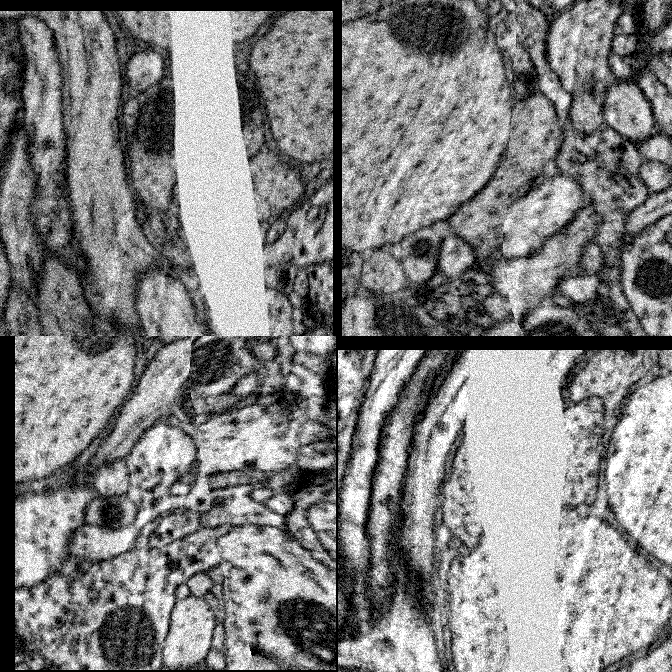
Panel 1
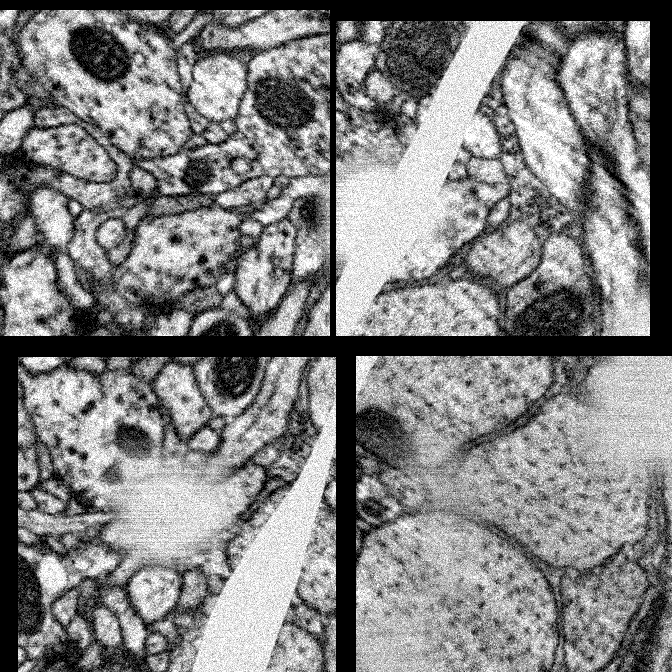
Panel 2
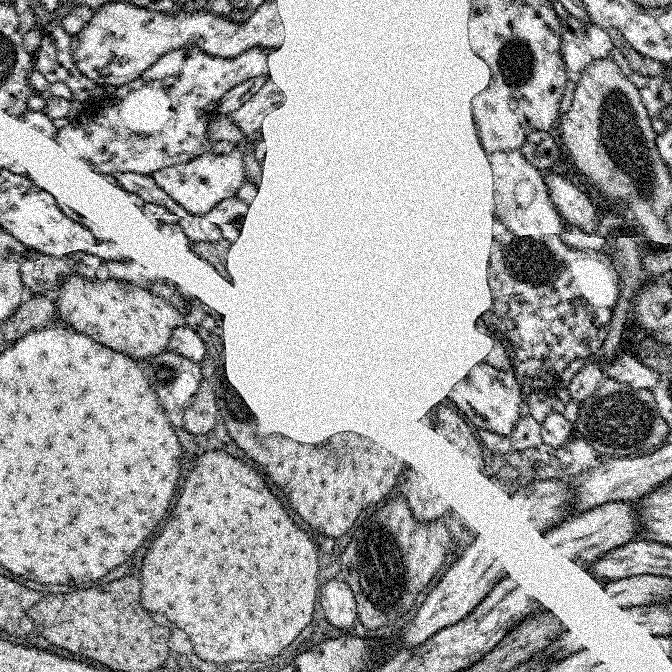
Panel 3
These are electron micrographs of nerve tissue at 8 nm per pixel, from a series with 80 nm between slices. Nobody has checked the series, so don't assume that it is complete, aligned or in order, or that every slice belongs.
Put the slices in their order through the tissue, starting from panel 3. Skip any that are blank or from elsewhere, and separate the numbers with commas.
3, 2, 1

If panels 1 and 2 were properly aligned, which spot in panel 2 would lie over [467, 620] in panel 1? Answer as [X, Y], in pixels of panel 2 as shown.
[631, 491]

